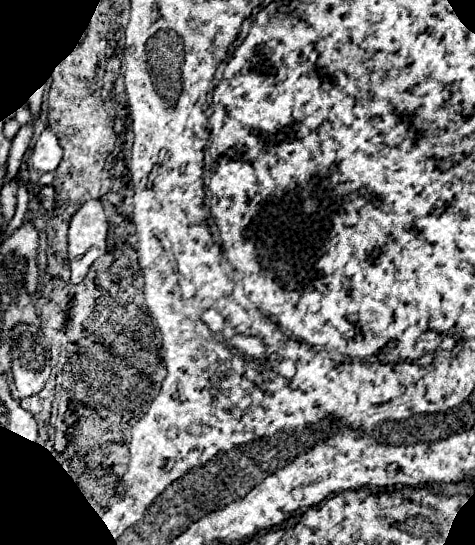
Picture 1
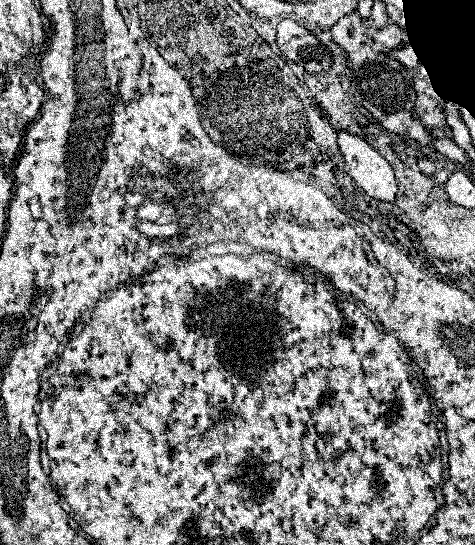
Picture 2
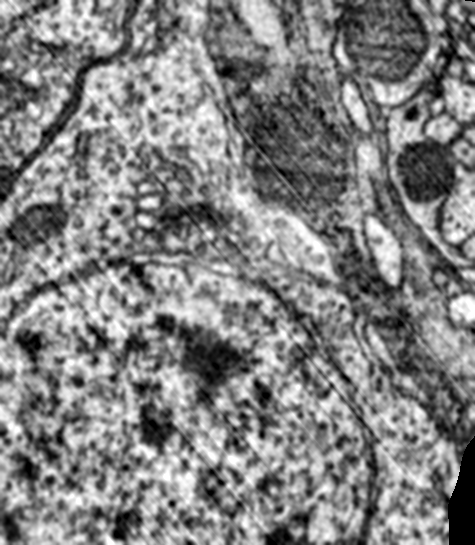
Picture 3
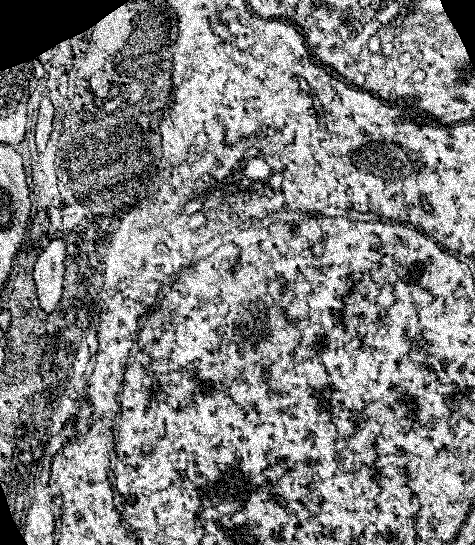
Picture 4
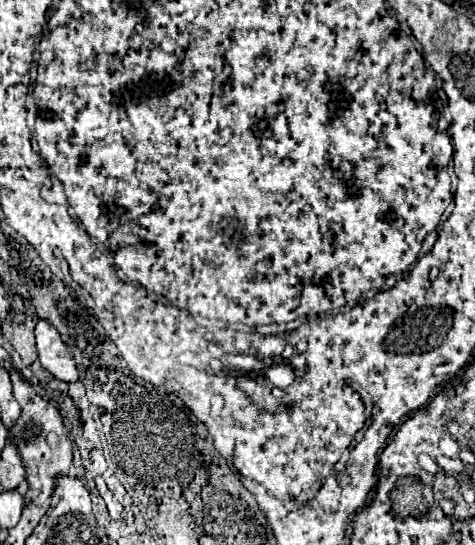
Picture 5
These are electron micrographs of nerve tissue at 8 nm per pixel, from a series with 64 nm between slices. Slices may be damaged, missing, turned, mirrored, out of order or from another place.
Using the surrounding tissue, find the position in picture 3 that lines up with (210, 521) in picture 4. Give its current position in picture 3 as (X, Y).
(294, 529)

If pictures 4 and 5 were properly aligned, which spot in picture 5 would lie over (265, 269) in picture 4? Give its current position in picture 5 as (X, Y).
(258, 278)

